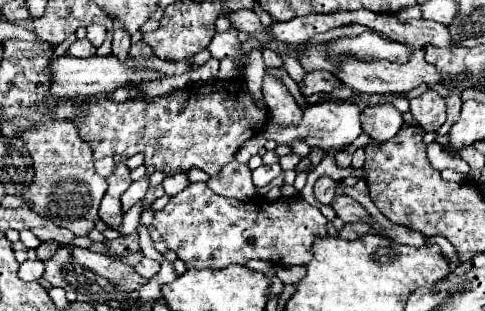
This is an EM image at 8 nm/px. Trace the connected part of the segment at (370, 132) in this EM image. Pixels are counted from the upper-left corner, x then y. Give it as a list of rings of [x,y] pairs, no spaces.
[[[373,104],[361,112],[361,126],[367,136],[377,142],[387,142],[403,126],[403,116],[391,104]]]

